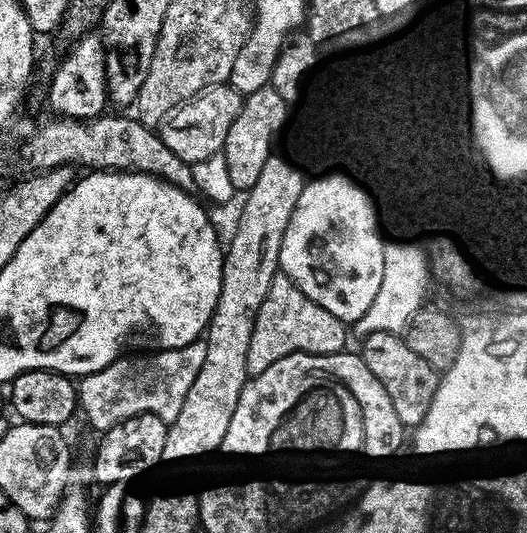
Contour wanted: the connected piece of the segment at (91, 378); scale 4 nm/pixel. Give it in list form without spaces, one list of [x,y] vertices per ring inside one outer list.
[[[195,341],[183,347],[158,349],[155,355],[134,355],[131,359],[119,357],[104,369],[81,376],[76,383],[81,414],[86,414],[87,421],[98,433],[140,413],[152,413],[169,425],[176,421],[176,413],[180,413],[188,389],[192,381],[196,381],[200,365],[204,365],[205,352],[205,342]]]

